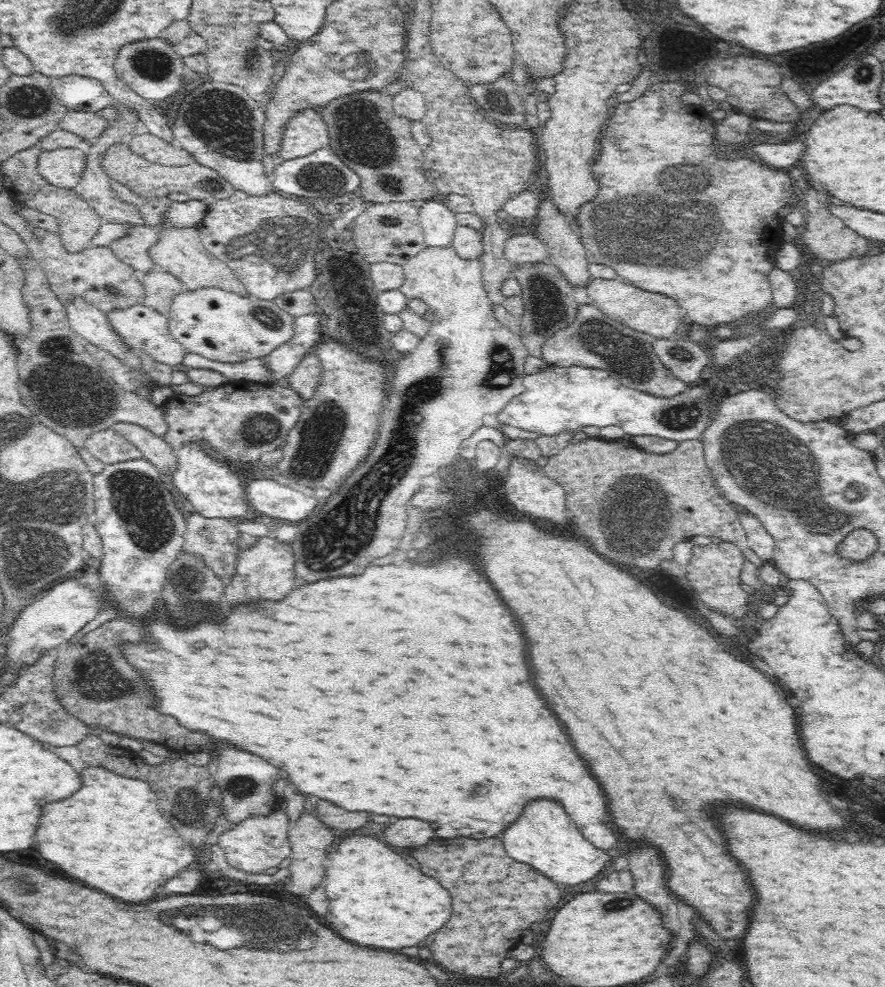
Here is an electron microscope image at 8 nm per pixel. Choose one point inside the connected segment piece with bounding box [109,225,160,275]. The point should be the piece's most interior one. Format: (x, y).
(133, 249)

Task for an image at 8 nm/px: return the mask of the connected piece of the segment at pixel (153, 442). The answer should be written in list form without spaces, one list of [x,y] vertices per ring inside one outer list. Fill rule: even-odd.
[[[115,422],[111,428],[124,435],[140,450],[143,458],[151,462],[165,476],[176,468],[174,448],[163,437],[134,423]]]

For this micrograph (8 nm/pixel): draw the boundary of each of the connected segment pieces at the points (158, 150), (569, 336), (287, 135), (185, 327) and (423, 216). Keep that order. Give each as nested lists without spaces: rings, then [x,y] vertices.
[[[151,133],[140,134],[140,136],[132,134],[126,141],[132,151],[142,155],[150,162],[166,166],[184,166],[195,162],[195,158],[190,151]]]
[[[579,305],[575,321],[567,328],[560,329],[550,336],[542,346],[542,359],[548,365],[576,365],[588,369],[606,371],[622,385],[636,390],[648,391],[650,394],[670,397],[682,393],[688,386],[676,375],[670,373],[661,364],[656,354],[652,354],[651,345],[636,338],[632,330],[624,330],[624,326],[616,326],[616,322],[608,322],[608,317],[593,305]]]
[[[309,109],[290,118],[276,154],[288,160],[328,146],[328,126],[324,118],[318,110]]]
[[[202,288],[194,291],[184,289],[173,298],[168,317],[170,332],[188,353],[200,355],[214,362],[233,363],[268,355],[294,336],[294,317],[275,302],[262,301],[249,295],[242,297],[218,288]]]
[[[426,200],[420,208],[420,225],[426,246],[449,246],[458,226],[456,214],[440,200]]]

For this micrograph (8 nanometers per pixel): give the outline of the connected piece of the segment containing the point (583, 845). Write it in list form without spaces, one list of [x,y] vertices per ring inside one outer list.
[[[532,802],[524,808],[524,814],[504,832],[502,838],[506,854],[516,860],[530,864],[538,874],[550,878],[558,886],[574,886],[598,876],[606,862],[612,858],[606,849],[594,846],[569,820],[561,806],[554,802]]]

